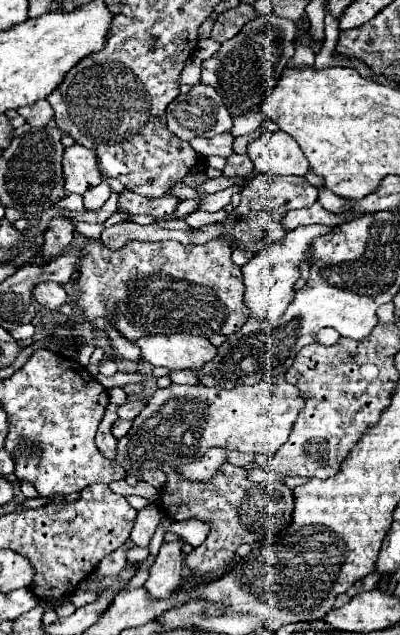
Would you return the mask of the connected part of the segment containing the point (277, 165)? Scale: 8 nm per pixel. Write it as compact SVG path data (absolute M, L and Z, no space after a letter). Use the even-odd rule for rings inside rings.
M284 131L260 135L248 145L248 157L260 173L304 177L310 169L298 143Z

